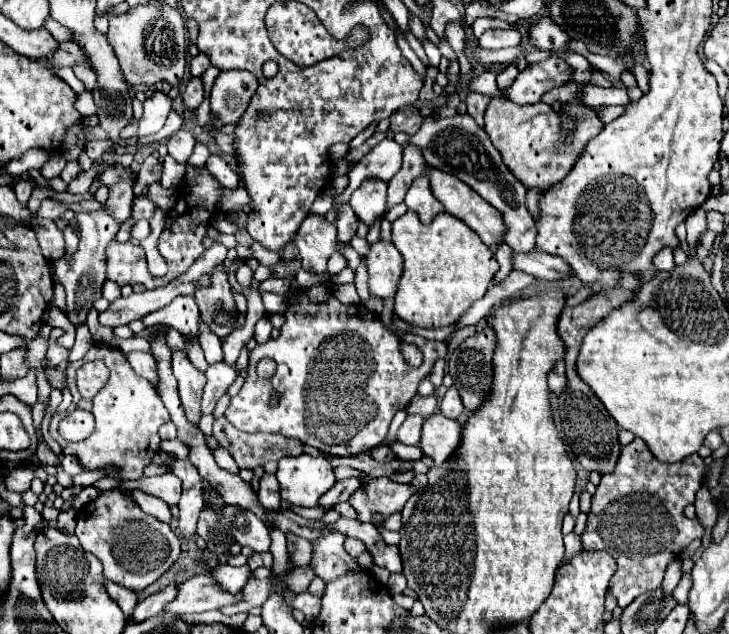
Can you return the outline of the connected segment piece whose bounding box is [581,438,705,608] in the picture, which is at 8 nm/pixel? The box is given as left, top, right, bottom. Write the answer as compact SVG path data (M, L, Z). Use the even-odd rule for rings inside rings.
M635 438L621 448L615 470L601 476L581 542L583 550L605 550L611 548L615 540L615 556L623 556L623 564L619 564L617 574L611 578L609 592L615 596L617 606L625 608L639 594L657 590L663 582L667 564L693 540L703 538L705 530L701 522L683 516L683 508L695 500L703 472L705 464L699 454L691 454L683 458L683 462L665 464L647 450L643 440ZM621 540L625 540L625 550Z

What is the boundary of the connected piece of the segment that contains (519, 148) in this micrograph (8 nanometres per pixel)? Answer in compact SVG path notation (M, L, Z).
M491 98L493 102L485 112L485 132L489 134L493 146L499 150L503 164L513 172L513 176L527 188L537 188L545 194L551 186L563 182L563 178L573 170L587 142L603 130L603 122L595 116L595 110L577 102L563 102L565 114L569 112L575 120L573 130L563 130L563 116L555 112L549 104L537 102L531 106L515 106L503 98Z

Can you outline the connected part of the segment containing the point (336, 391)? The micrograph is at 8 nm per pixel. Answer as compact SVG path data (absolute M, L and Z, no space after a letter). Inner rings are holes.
M313 286L301 290L295 298L291 298L285 318L287 320L281 326L279 338L259 344L251 352L249 376L239 394L231 398L231 404L225 410L225 418L243 432L283 434L287 438L297 438L327 456L357 456L383 444L397 410L407 408L411 398L417 394L419 382L429 374L433 362L447 356L445 342L425 340L417 334L403 334L403 342L415 344L423 352L421 366L407 364L401 354L399 338L381 324L377 314L369 312L365 306L359 304L341 304L331 290L315 290ZM261 358L271 358L277 362L277 370L269 380L257 376L257 362ZM273 394L279 396L279 402L275 406L271 406Z

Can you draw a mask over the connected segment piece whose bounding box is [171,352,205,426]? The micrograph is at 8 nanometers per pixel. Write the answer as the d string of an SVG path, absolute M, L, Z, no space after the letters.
M183 352L173 354L173 374L177 378L177 390L185 416L191 424L199 426L201 420L201 394L205 386L205 376L193 368L189 358Z

